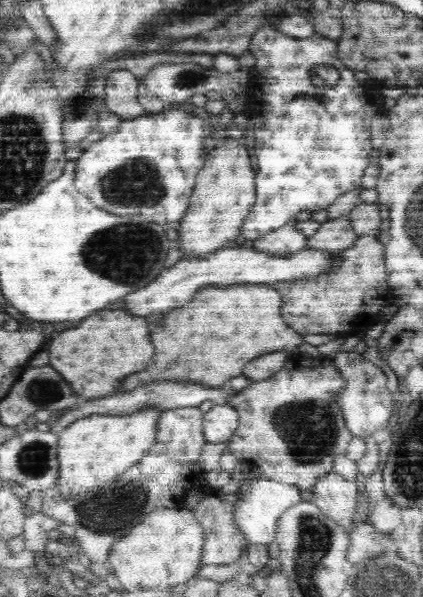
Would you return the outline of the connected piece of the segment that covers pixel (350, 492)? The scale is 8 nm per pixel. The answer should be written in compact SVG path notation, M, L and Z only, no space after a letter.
M333 472L321 476L309 489L312 502L335 523L350 530L357 507L359 487L353 479L342 478Z

